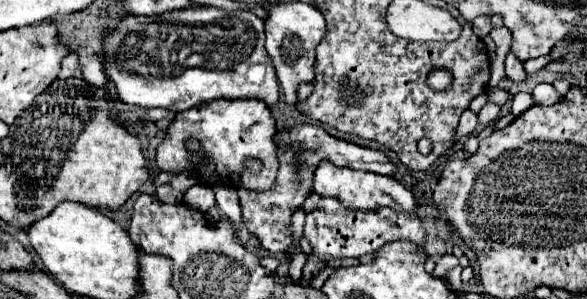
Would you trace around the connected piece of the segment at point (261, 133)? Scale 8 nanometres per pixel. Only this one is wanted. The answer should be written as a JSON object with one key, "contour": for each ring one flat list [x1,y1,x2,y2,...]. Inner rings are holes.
{"contour":[[217,99,213,103,203,103,201,107,193,107,187,111,177,113,175,121,169,125,165,139,157,147,157,165,161,171,167,171,171,175,185,173,195,167,189,159,187,141,197,139,203,149,203,163,197,167,197,175,203,181,201,185,213,187,215,183,229,183,235,185,231,175,239,173,239,187,245,191,263,193,273,189,273,183,277,181,279,173,279,145,275,143,277,135,277,121,271,113,271,109,257,101,257,99,237,99,237,101,223,101],[255,157,263,161,263,171,259,175,253,175,245,169,245,159]]}

